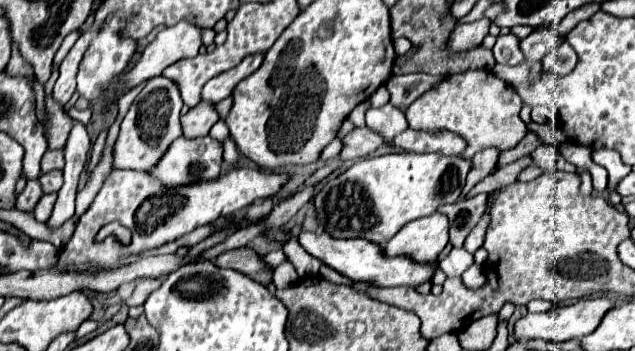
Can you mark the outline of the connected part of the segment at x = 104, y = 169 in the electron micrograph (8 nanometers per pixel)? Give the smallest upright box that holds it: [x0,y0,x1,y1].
[76,152,114,216]

